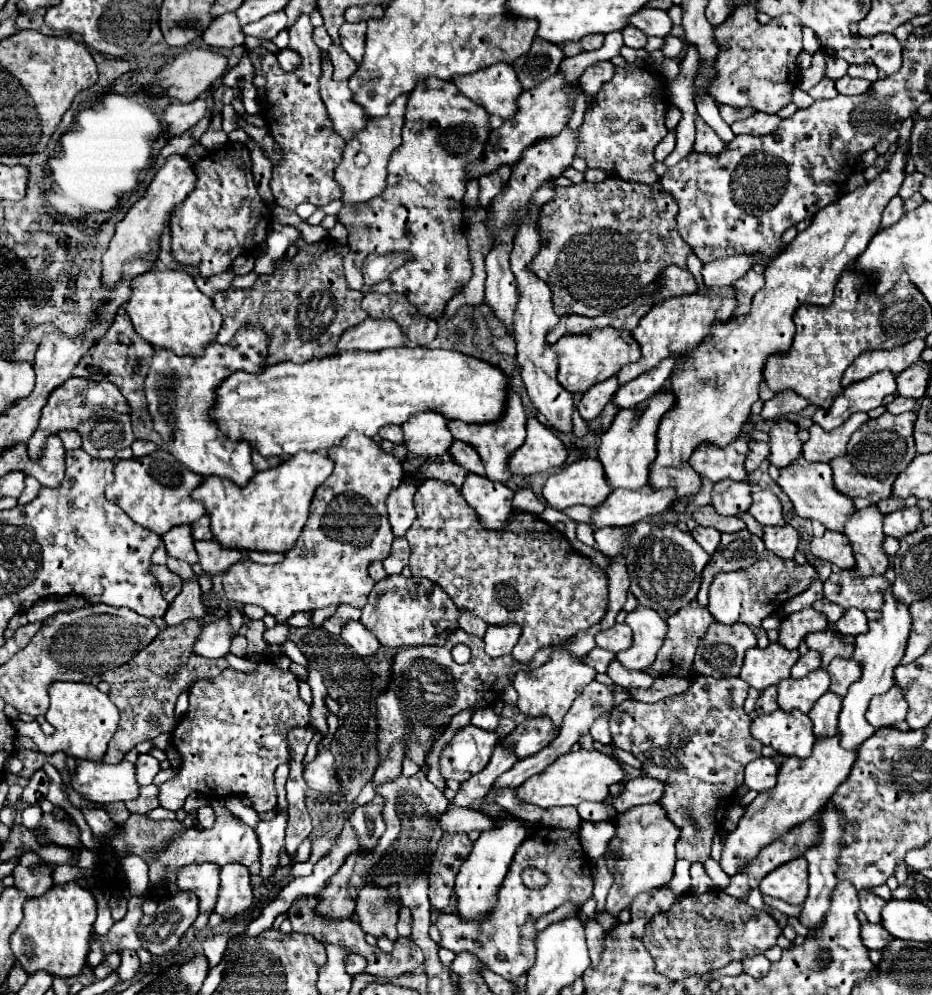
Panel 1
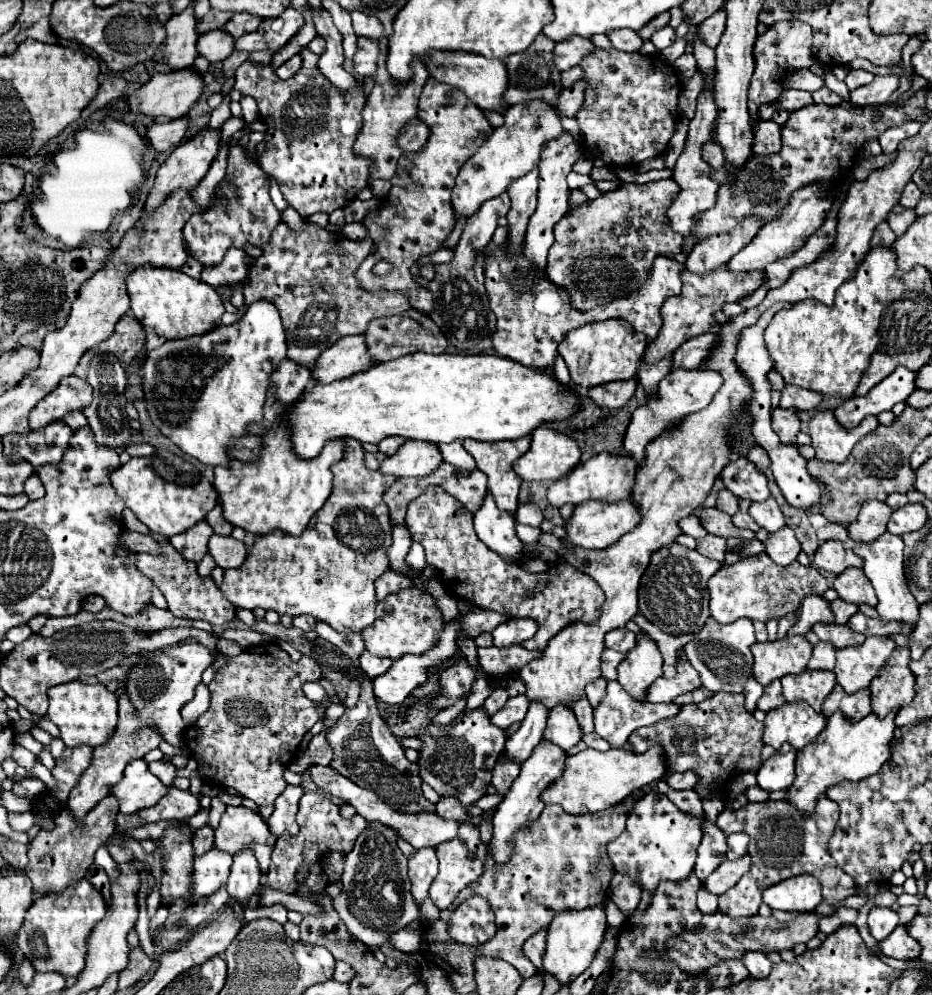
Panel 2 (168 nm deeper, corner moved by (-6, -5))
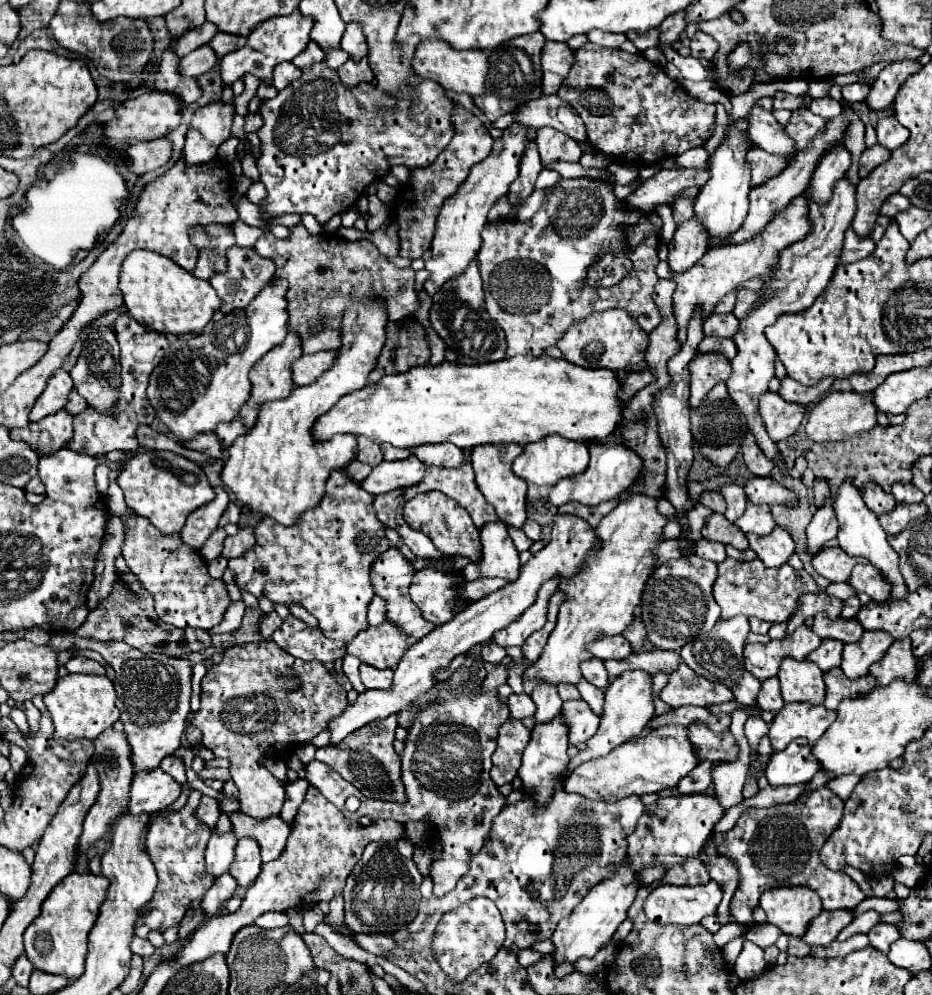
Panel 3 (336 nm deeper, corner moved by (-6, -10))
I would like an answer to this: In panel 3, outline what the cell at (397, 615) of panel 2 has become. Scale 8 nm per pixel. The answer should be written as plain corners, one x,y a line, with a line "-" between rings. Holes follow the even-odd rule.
392,622
370,626
346,644
346,654
374,668
394,668
408,650
408,638

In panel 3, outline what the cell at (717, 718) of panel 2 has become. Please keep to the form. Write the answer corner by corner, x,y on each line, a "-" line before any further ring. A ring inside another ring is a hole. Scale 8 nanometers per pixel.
692,724
688,728
688,738
698,748
700,760
712,760
712,762
736,760
738,744
730,732
714,734
704,724

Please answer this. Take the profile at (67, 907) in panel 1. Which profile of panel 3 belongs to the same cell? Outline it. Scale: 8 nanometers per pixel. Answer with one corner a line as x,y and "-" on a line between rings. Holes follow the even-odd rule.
72,872
50,892
42,904
42,914
24,932
24,948
34,968
66,978
82,976
88,952
88,934
98,918
98,908
106,898
108,886
110,884
104,876

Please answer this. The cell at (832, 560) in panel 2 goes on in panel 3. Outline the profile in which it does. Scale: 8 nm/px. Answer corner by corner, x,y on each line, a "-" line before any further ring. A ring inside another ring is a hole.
822,548
814,558
812,558
812,568
828,578
830,582
848,582
850,572
856,564
864,564
864,558
852,558
848,556
842,548

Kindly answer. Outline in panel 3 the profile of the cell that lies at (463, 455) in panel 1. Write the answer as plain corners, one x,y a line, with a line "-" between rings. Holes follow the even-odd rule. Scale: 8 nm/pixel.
428,444
426,448
414,448
412,454
428,466
458,468
462,464
462,450
454,448
454,444

